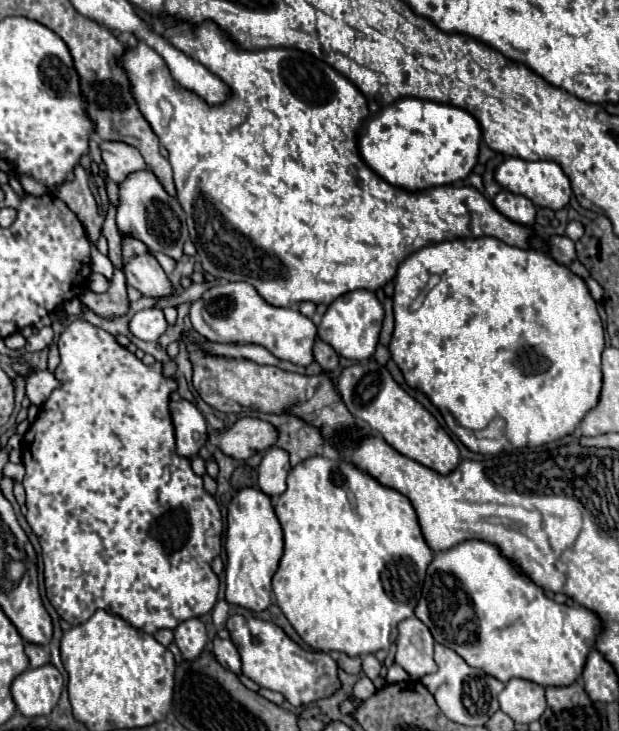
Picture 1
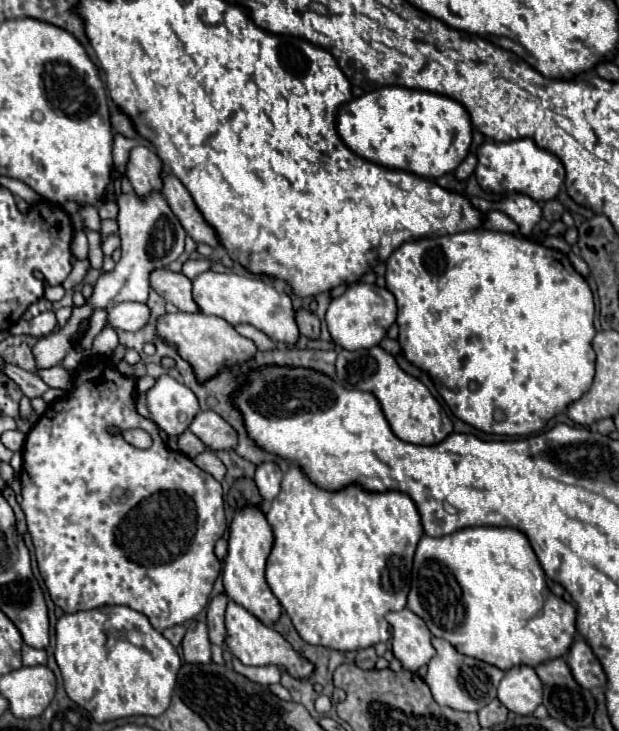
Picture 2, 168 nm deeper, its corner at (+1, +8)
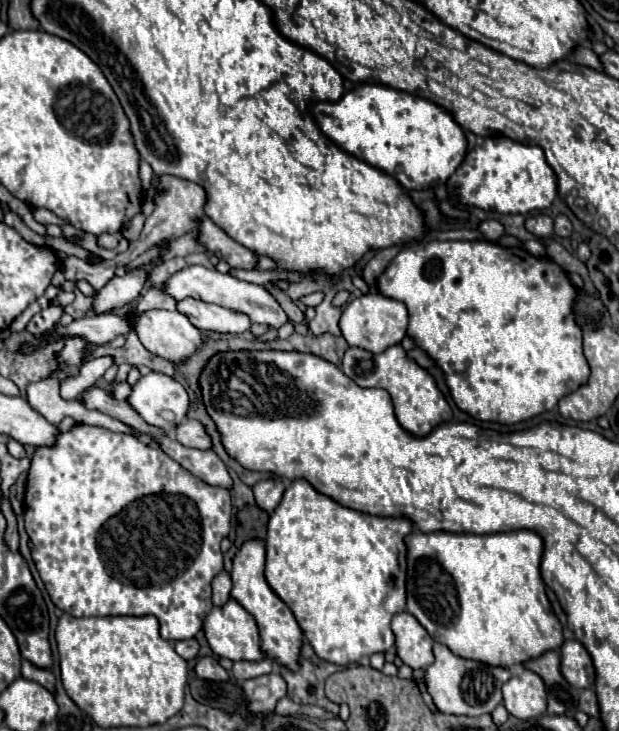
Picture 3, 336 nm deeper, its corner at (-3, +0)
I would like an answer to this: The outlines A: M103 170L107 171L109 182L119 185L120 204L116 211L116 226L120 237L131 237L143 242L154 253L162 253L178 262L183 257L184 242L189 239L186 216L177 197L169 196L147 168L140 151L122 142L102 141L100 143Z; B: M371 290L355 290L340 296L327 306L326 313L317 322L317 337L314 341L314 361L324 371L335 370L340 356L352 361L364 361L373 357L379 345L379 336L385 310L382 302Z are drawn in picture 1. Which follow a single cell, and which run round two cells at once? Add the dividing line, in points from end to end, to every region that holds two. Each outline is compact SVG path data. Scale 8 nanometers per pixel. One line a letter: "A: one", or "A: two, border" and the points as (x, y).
A: two, border (147, 168), (131, 172), (119, 185)
B: two, border (317, 337), (325, 341), (339, 356)

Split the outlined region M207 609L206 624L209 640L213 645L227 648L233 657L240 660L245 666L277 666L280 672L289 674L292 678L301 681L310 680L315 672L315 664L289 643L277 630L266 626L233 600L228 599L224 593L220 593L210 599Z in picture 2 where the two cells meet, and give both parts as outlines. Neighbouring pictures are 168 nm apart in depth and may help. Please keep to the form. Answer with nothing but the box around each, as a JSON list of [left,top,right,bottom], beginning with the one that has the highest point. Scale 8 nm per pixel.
[[206,593,228,648],[225,599,315,681]]

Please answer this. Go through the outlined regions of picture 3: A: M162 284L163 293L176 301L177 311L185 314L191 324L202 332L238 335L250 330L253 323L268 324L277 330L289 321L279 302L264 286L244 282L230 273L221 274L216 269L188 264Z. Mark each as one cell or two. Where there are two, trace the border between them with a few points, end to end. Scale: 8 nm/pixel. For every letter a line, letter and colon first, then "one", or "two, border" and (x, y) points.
A: two, border (176, 303), (183, 298), (200, 299), (242, 311), (254, 322)

